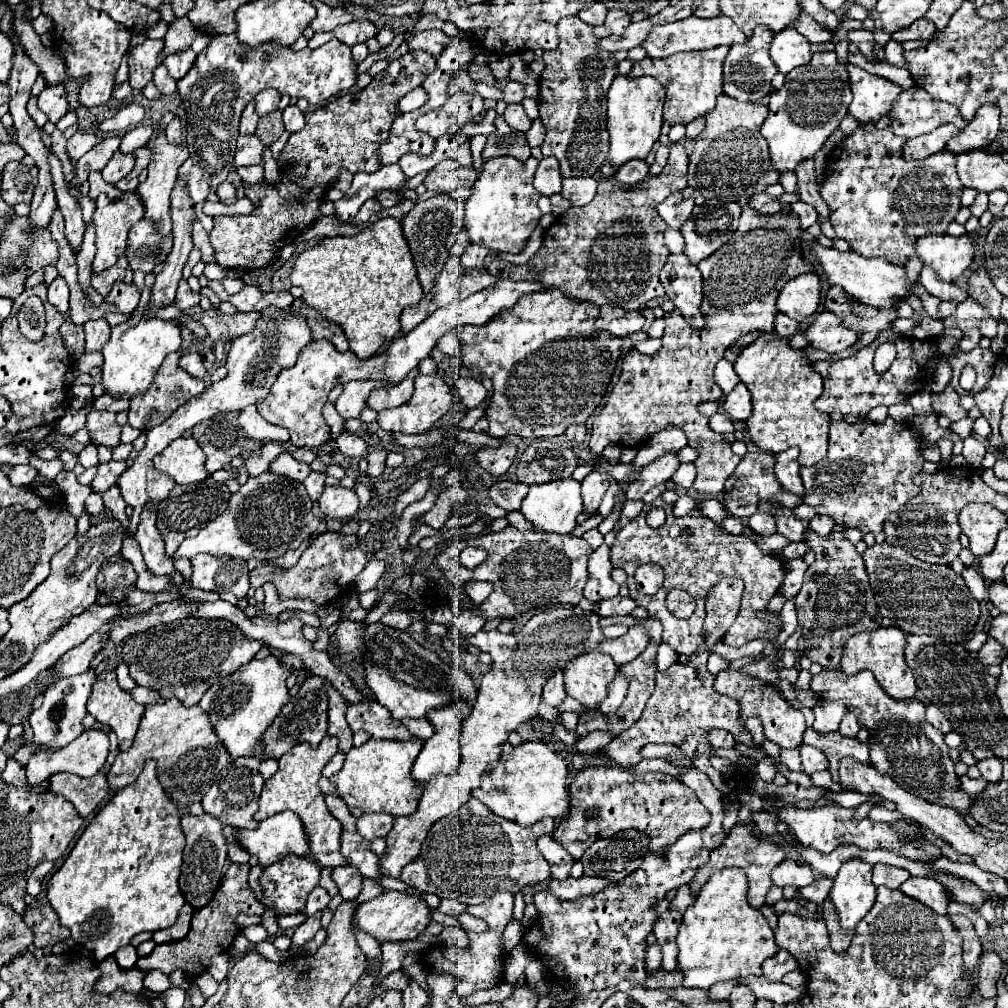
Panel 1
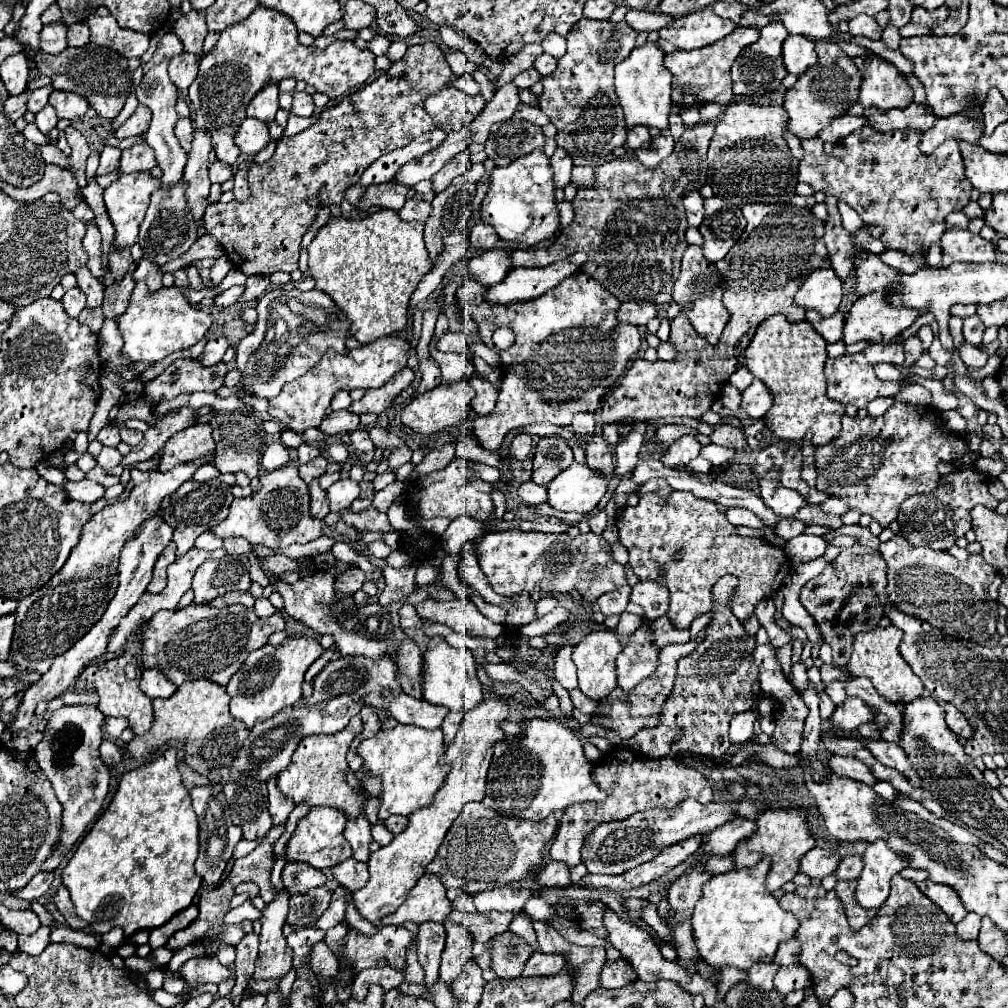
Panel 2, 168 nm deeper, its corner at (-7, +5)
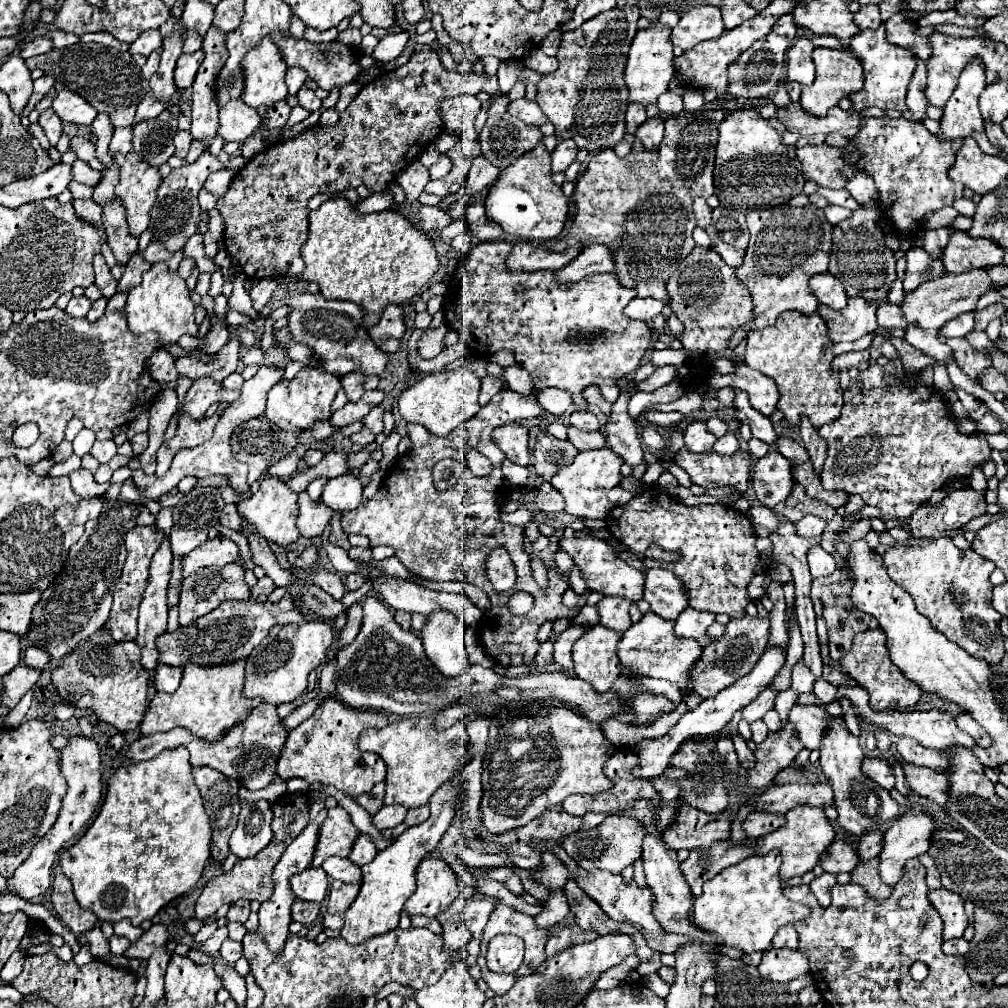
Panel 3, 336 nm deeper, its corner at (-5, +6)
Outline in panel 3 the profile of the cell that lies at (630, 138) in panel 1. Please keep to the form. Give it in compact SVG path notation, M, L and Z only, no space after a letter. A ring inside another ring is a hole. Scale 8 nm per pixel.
M652 23L646 29L640 29L630 45L630 55L624 71L624 79L630 91L630 103L642 103L644 107L654 105L658 95L668 91L672 77L674 77L674 53L670 41L670 27L662 23Z

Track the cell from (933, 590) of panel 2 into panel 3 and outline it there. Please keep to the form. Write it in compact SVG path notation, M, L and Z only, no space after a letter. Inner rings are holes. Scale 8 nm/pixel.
M942 535L924 547L896 545L884 553L888 577L906 589L916 609L928 617L930 625L948 641L962 647L972 657L998 665L1004 657L1004 641L1000 633L1000 613L992 607L992 585L988 581L996 565L980 557L974 549L958 549L952 537Z

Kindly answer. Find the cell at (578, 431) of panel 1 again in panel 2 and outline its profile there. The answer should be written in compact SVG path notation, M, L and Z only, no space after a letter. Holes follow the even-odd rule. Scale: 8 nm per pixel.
M578 412L572 418L572 428L576 434L594 434L596 432L596 420L592 414Z

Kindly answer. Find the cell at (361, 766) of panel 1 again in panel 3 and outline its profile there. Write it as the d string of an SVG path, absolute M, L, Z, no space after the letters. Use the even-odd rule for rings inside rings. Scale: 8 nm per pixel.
M414 715L392 721L382 729L366 729L360 737L360 749L378 753L388 767L386 775L386 805L406 805L408 809L426 805L434 791L446 783L464 763L472 759L468 745L468 729L464 721L458 721L450 729L436 729L432 715Z

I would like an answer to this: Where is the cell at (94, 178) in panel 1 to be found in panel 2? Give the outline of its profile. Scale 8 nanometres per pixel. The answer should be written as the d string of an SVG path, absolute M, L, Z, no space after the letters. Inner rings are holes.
M104 146L102 154L100 154L100 166L98 166L96 174L110 174L110 172L114 172L118 168L120 154L122 154L120 148L116 148L116 146Z

